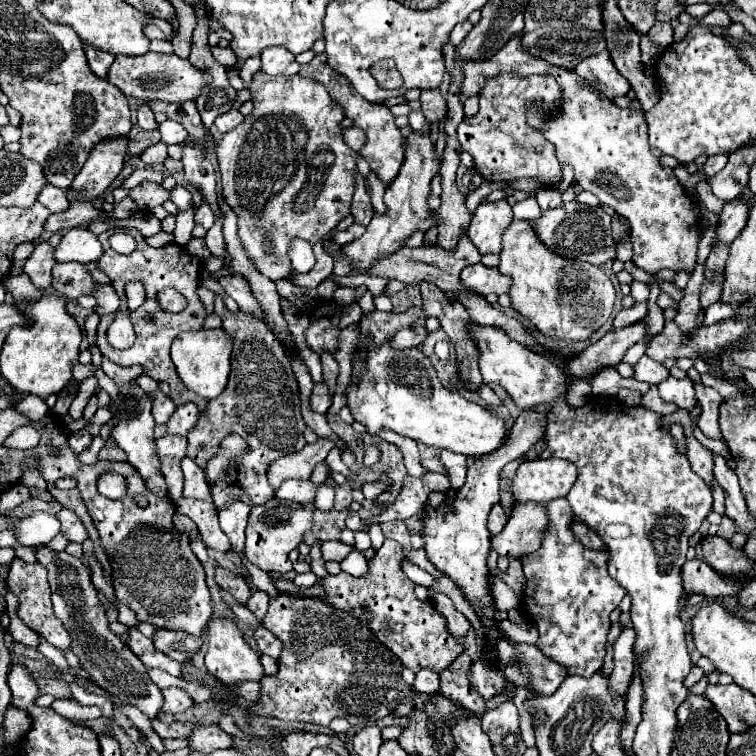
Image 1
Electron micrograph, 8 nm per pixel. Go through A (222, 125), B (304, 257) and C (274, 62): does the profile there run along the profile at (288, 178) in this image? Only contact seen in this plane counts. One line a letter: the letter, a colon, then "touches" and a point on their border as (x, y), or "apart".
A: touches (236, 126)
B: touches (289, 245)
C: touches (278, 75)

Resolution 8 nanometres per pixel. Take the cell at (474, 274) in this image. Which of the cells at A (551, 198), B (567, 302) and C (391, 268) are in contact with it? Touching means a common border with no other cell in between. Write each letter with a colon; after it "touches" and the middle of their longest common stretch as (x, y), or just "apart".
A: apart
B: touches (505, 275)
C: touches (462, 270)

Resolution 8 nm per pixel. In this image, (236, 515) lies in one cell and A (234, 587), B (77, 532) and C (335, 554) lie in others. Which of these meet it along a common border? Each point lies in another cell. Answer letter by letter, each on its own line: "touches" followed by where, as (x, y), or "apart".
A: apart
B: apart
C: apart

